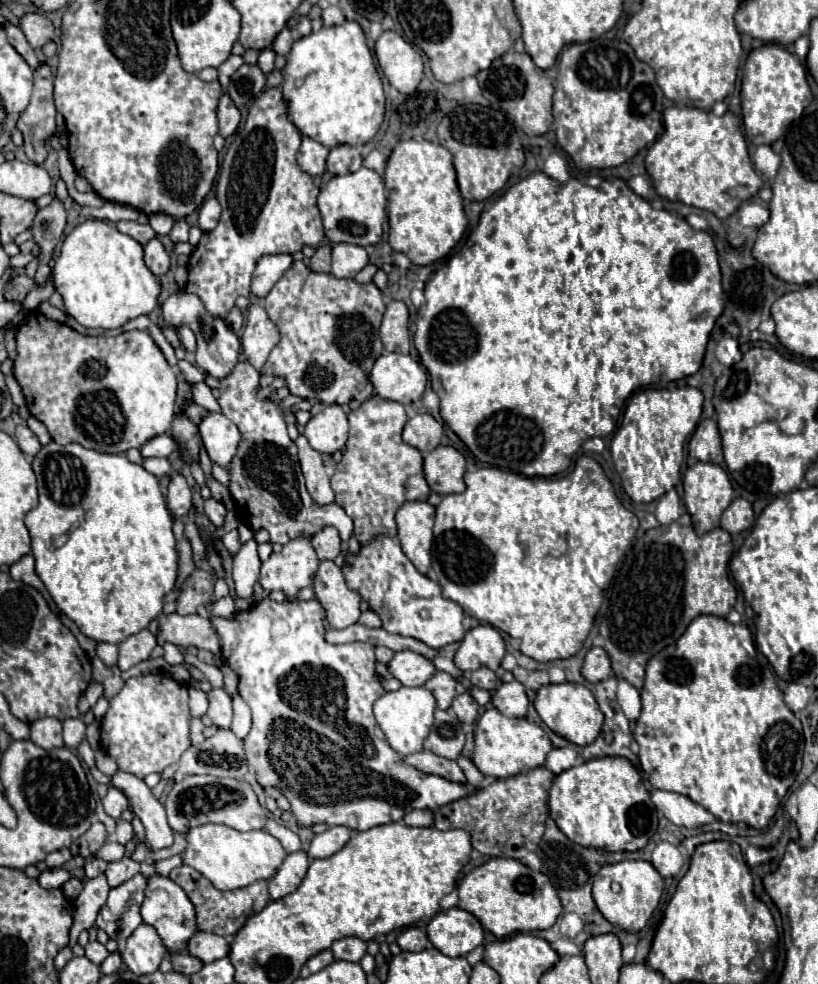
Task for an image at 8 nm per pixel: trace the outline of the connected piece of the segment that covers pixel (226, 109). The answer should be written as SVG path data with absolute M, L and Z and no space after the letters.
M229 94L221 96L217 116L219 116L219 134L223 138L229 138L238 129L242 118L240 111L237 110L237 106L229 98Z

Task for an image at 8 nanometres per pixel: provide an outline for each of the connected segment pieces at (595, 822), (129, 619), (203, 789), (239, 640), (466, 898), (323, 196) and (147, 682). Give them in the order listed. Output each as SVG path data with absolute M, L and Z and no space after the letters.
M595 758L561 772L549 790L549 814L559 830L585 848L603 848L609 852L635 852L647 846L657 832L657 814L643 778L627 758Z
M53 440L35 454L33 472L37 476L39 506L33 508L31 512L27 512L25 526L31 534L31 550L33 550L33 558L35 558L35 572L43 580L43 584L49 590L51 598L55 600L57 608L67 618L71 618L87 638L91 638L95 642L121 644L127 636L137 634L139 630L147 628L149 622L155 620L161 614L163 598L175 588L175 580L177 580L177 552L175 552L175 538L173 538L173 532L171 532L173 520L171 520L171 514L165 506L165 498L161 494L159 480L153 474L149 474L143 466L129 462L125 454L103 454L103 452L97 452L97 450L87 450L81 444L63 446L63 444L57 444Z
M185 776L175 782L165 800L165 812L169 826L175 832L187 834L189 828L203 826L209 822L227 824L235 830L249 832L261 830L267 822L267 810L261 808L251 784L235 778L213 778L213 776Z
M263 598L233 618L209 616L219 640L223 662L239 676L239 694L253 714L253 726L243 740L249 768L263 788L279 788L293 806L299 826L323 822L349 830L369 830L381 824L399 822L415 808L437 810L469 794L463 784L423 774L409 766L391 746L377 738L373 704L385 688L375 670L375 648L367 642L327 644L325 610L317 600L275 602Z
M493 858L475 868L463 878L457 892L459 908L471 912L495 938L505 938L515 932L547 930L561 914L561 902L549 878L511 858Z
M361 168L347 176L333 176L321 190L317 198L317 206L321 212L325 236L331 244L347 242L357 246L377 244L381 240L383 222L387 216L387 196L383 178L369 168Z
M167 672L143 674L129 678L121 692L109 700L109 710L101 722L101 748L123 772L145 778L153 772L163 772L175 764L191 746L189 736L189 706L187 688L175 682Z

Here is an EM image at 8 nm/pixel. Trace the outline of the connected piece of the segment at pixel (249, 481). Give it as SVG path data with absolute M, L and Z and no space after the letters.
M239 362L235 370L221 380L219 406L223 414L237 424L243 436L243 442L239 444L239 450L229 470L230 494L239 507L239 518L252 527L254 533L261 529L267 530L272 544L285 545L295 539L297 534L315 534L323 526L337 528L341 540L347 542L353 534L353 520L345 514L345 510L339 504L323 506L307 494L297 460L297 446L287 434L287 423L283 412L279 410L279 404L271 402L269 398L257 398L259 376L261 374L251 364Z

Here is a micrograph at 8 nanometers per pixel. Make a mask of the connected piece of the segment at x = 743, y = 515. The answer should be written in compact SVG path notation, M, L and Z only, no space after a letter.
M737 498L729 504L729 508L721 516L721 528L727 532L743 532L749 526L753 526L755 514L751 504L745 498Z

